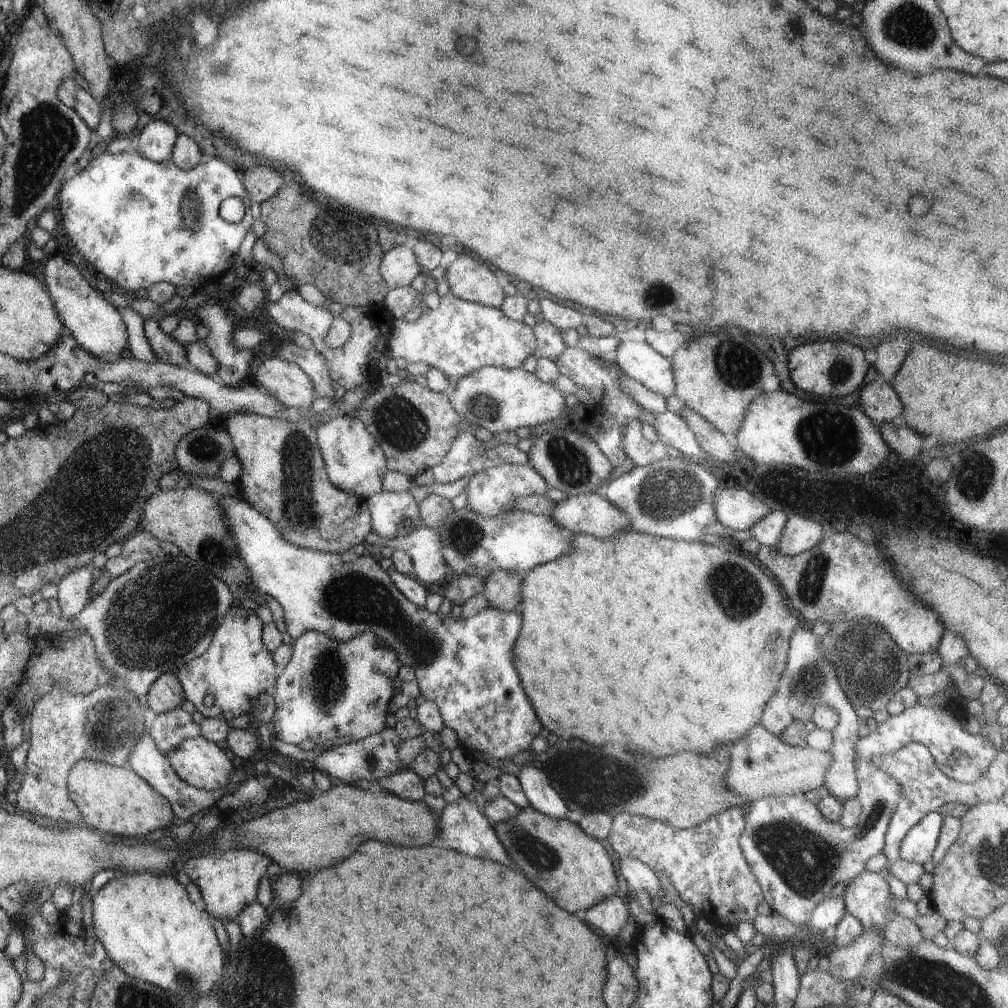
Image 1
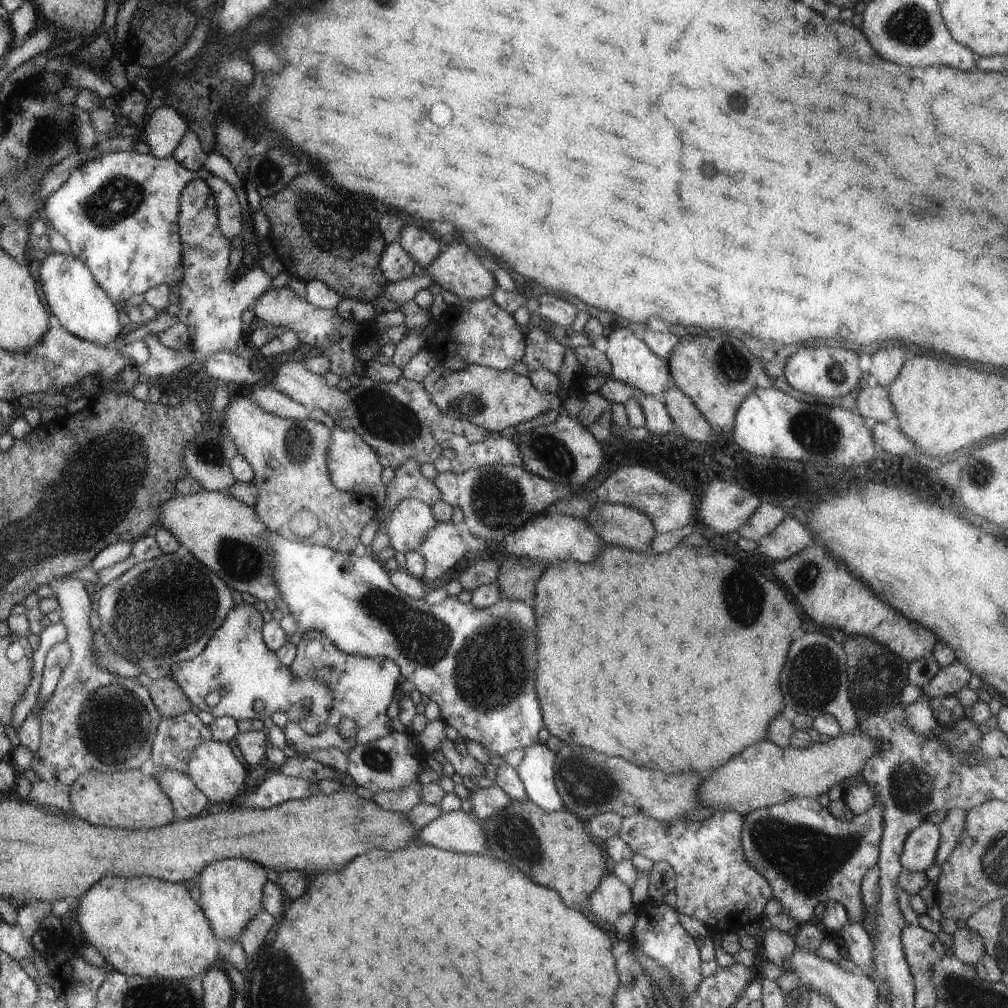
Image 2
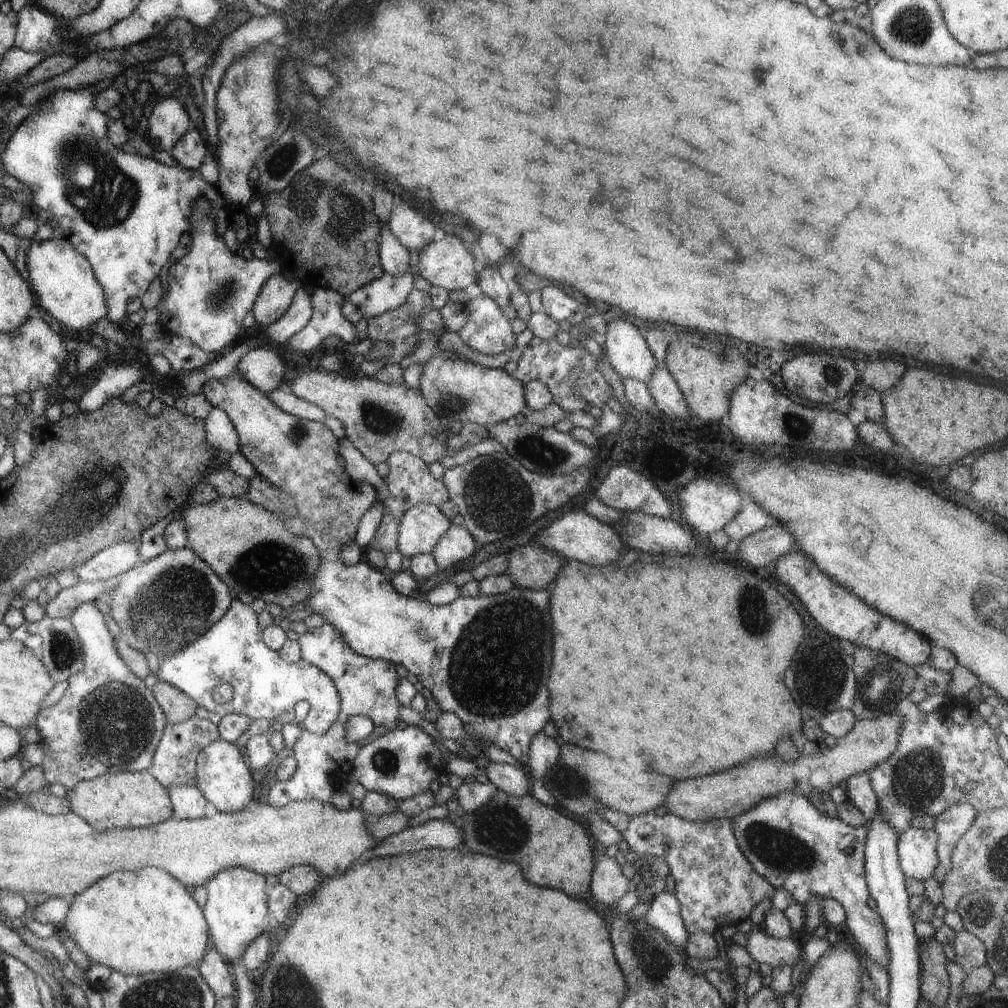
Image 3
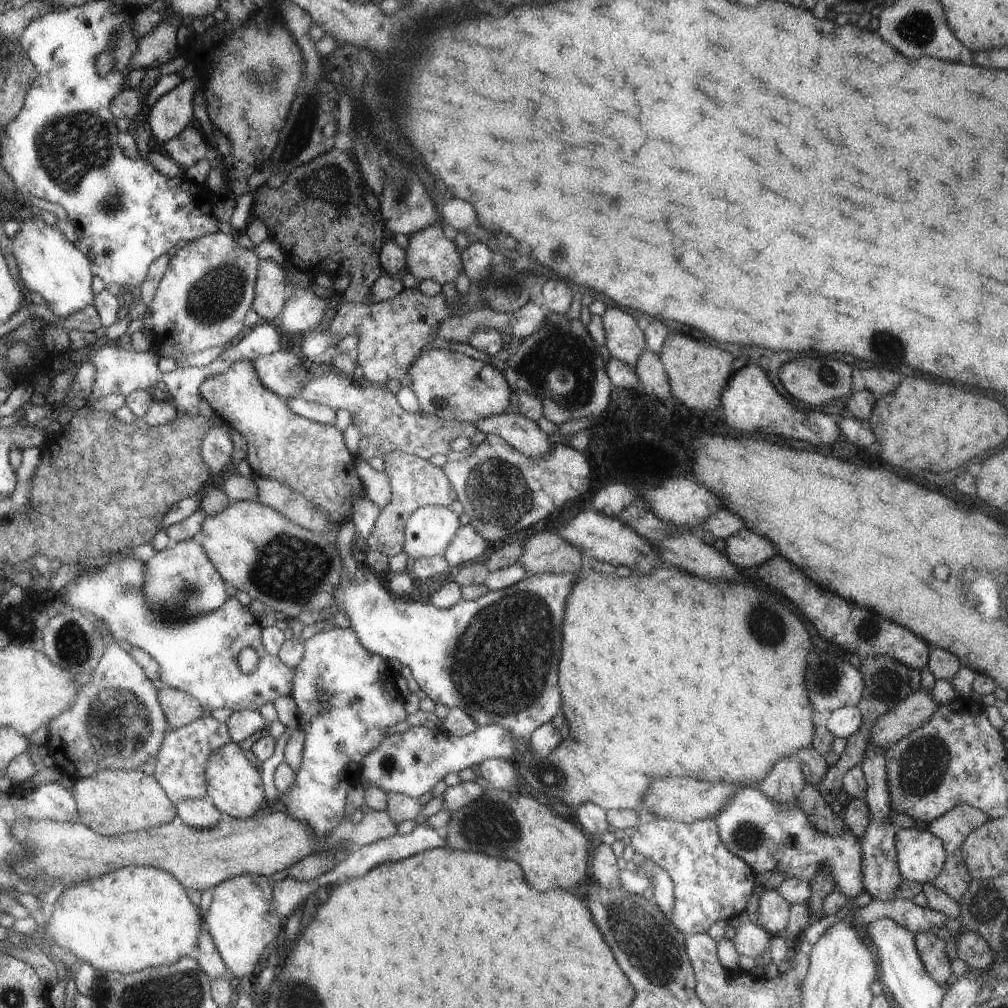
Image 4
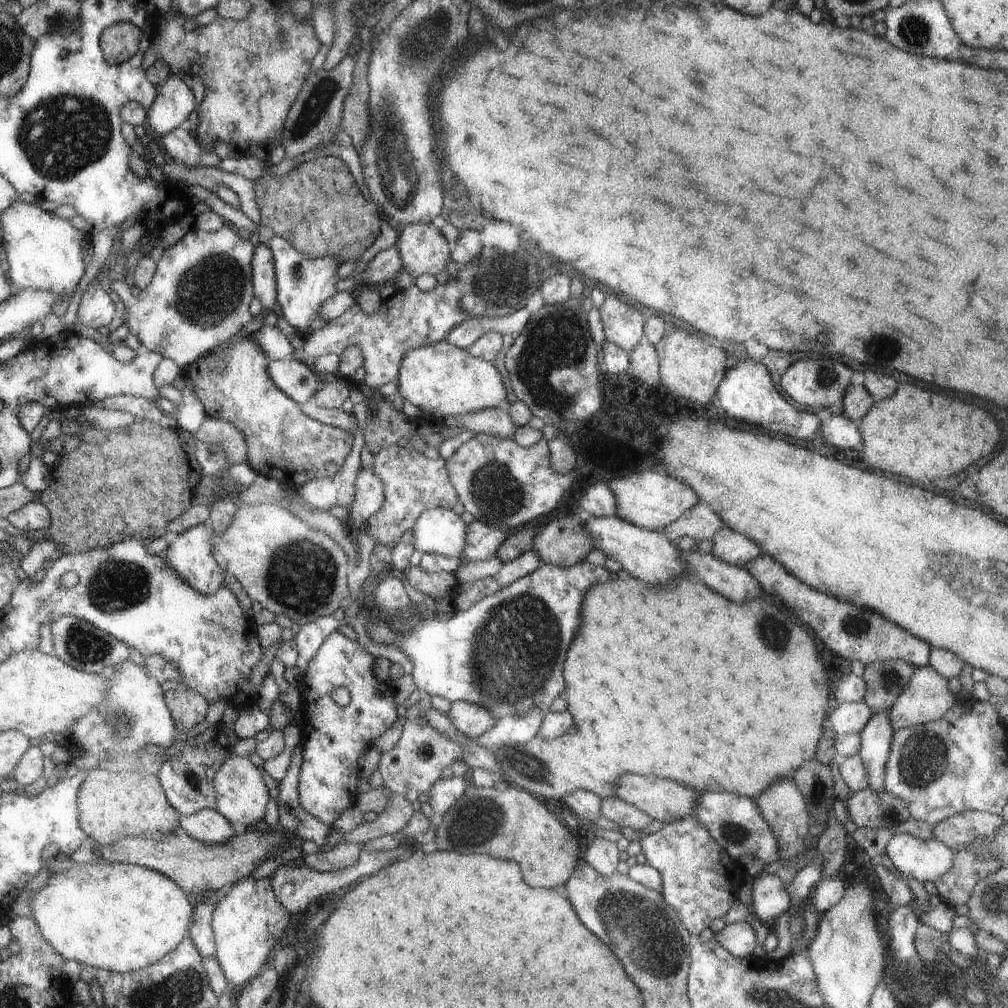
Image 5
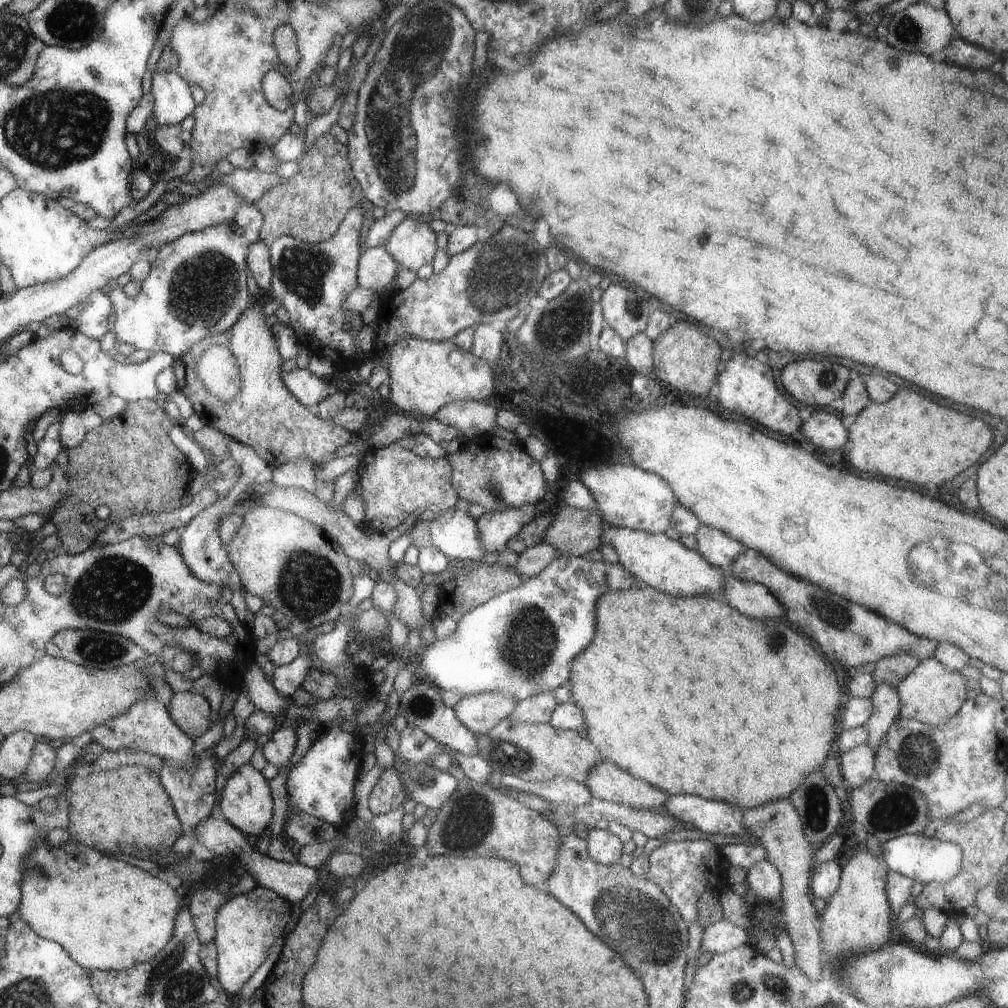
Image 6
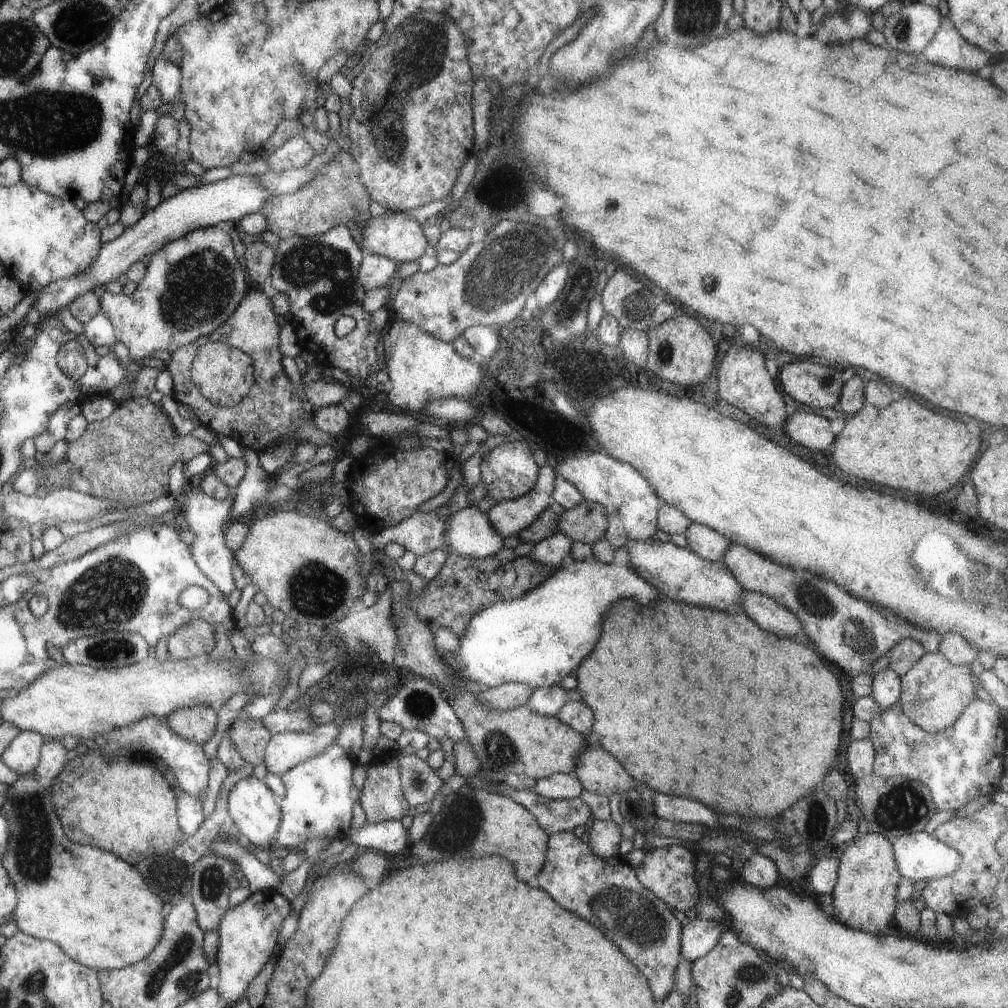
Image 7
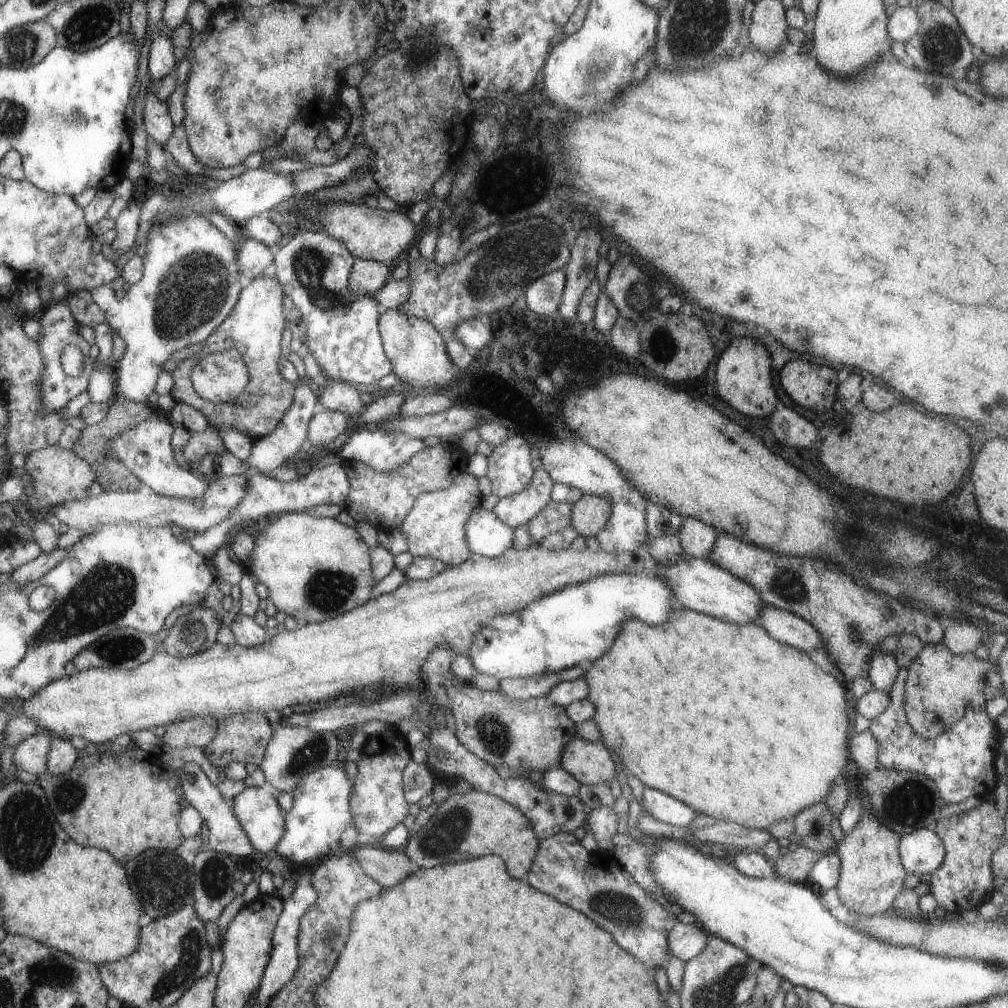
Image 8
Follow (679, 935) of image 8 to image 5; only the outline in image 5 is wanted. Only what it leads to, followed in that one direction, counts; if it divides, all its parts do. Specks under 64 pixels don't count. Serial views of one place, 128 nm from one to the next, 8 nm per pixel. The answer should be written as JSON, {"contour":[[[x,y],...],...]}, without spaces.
{"contour":[[[743,921],[724,925],[721,930],[713,933],[711,942],[727,950],[729,955],[738,957],[751,955],[757,944],[751,925]]]}

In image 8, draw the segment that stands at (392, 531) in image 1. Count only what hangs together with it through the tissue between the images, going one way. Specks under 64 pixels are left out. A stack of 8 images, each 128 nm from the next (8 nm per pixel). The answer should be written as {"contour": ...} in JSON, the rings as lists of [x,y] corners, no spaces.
{"contour":[[[481,507],[469,515],[463,530],[471,555],[494,557],[513,544],[513,529]]]}

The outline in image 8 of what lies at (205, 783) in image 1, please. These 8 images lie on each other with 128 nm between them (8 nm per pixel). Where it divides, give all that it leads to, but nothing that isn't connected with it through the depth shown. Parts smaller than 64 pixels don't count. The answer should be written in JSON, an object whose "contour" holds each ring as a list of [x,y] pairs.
{"contour":[[[245,787],[230,801],[235,818],[259,856],[273,849],[283,836],[284,813],[276,799],[261,787]]]}

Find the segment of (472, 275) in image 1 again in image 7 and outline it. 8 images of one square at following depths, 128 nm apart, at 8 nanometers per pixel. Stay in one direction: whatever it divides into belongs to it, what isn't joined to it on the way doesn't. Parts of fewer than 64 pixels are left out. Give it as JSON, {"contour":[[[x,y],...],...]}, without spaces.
{"contour":[[[404,211],[381,214],[356,228],[356,241],[360,250],[363,252],[375,252],[393,260],[398,265],[411,261],[419,260],[419,256],[425,252],[427,242],[423,236],[423,228],[415,221],[408,217]]]}

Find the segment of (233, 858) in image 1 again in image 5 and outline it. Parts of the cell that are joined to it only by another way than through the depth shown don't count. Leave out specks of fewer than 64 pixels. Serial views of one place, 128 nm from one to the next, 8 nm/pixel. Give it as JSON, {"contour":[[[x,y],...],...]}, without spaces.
{"contour":[[[247,876],[233,883],[223,898],[216,899],[210,914],[213,955],[229,987],[241,988],[262,969],[266,956],[290,924],[290,918],[290,912],[275,898],[269,877],[257,880]]]}

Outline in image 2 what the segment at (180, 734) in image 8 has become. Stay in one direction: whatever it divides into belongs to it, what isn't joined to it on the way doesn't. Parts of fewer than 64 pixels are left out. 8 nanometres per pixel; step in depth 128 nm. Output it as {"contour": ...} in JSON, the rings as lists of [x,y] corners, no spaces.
{"contour":[[[169,674],[155,679],[148,693],[161,718],[173,718],[189,711],[191,703]]]}

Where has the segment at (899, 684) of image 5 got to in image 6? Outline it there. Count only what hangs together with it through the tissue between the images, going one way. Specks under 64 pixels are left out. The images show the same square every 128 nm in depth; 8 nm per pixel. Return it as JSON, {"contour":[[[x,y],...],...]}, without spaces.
{"contour":[[[909,653],[886,656],[875,661],[872,672],[874,684],[885,683],[894,689],[917,666],[918,658]]]}

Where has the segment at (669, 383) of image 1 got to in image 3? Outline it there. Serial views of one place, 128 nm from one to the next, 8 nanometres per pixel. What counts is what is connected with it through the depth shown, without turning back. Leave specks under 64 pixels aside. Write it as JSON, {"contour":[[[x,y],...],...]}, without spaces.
{"contour":[[[621,317],[606,323],[602,354],[619,378],[632,378],[646,384],[656,362],[637,327]]]}

